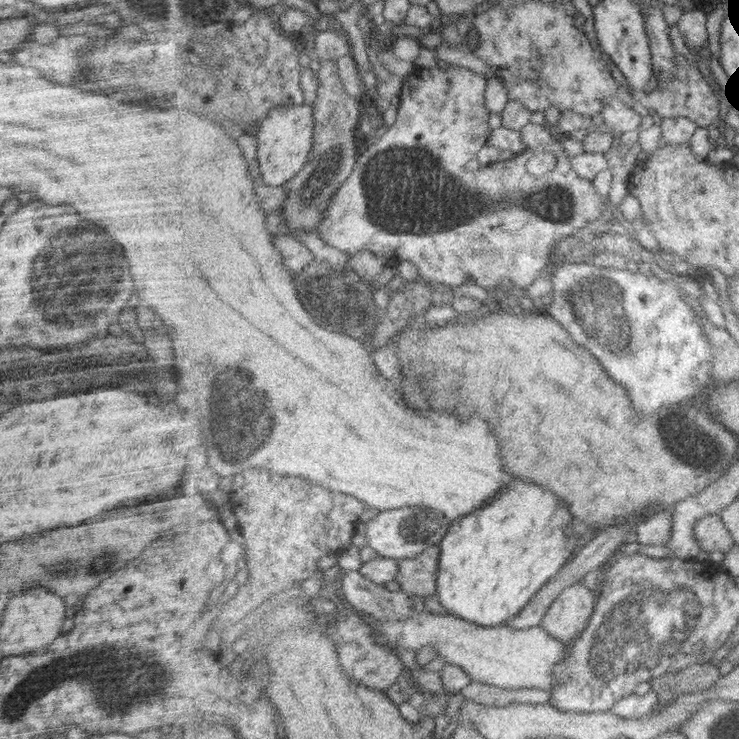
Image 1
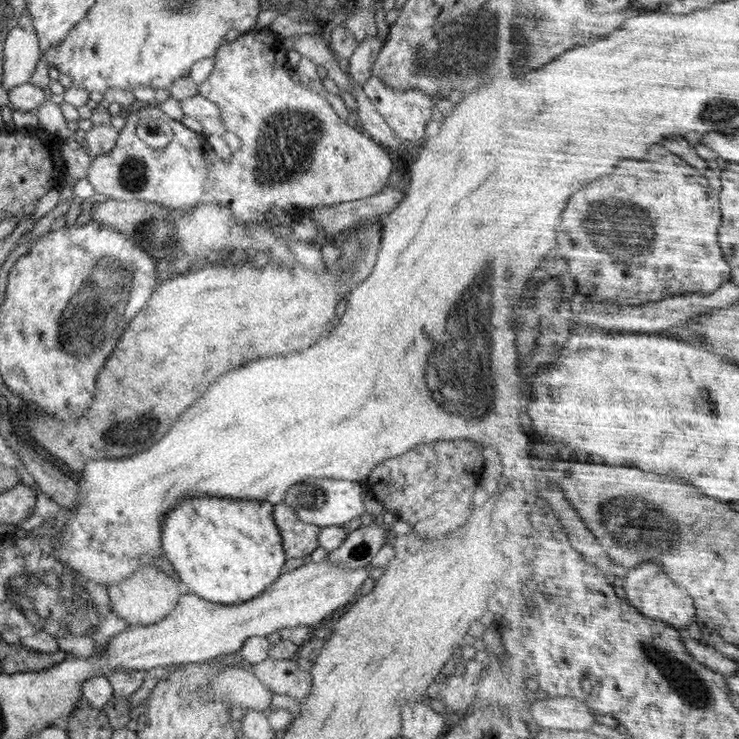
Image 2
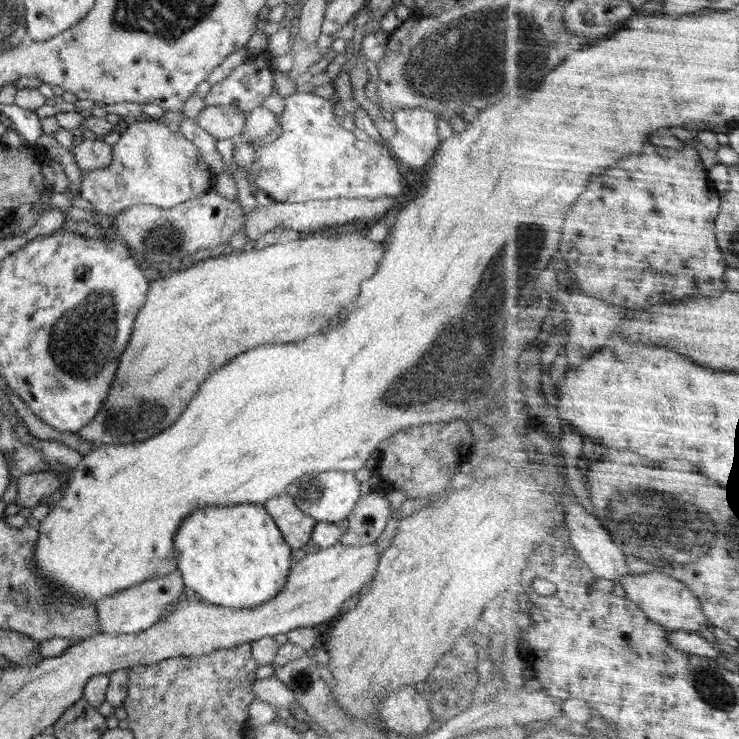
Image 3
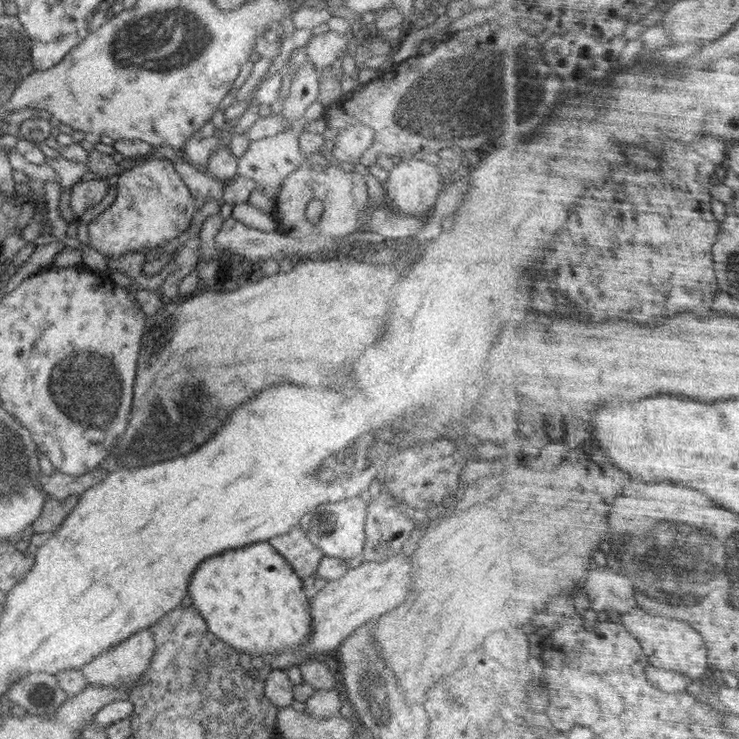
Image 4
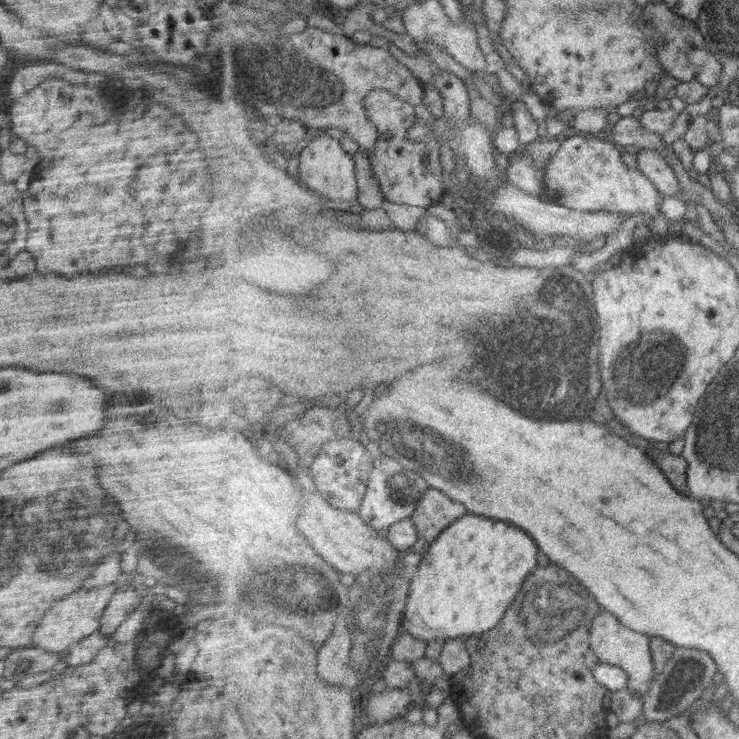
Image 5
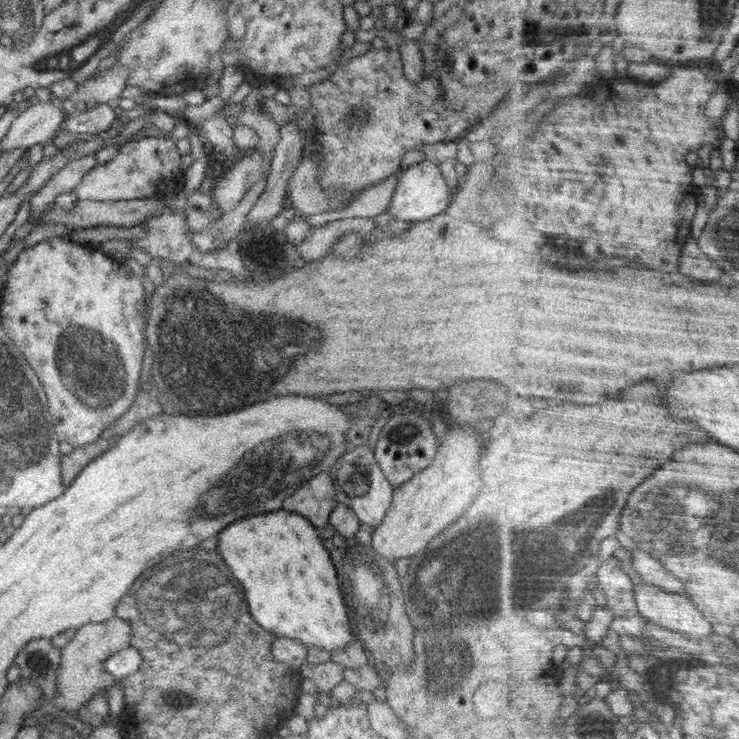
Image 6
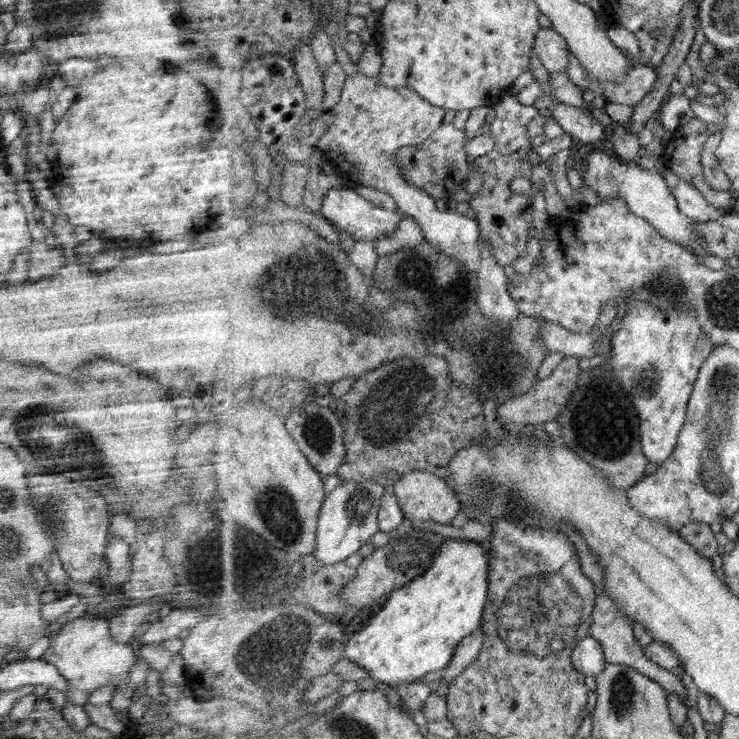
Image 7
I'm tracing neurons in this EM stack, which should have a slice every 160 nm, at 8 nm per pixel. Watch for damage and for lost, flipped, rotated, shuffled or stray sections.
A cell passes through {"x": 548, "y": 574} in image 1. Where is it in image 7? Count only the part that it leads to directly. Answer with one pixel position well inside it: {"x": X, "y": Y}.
{"x": 416, "y": 632}

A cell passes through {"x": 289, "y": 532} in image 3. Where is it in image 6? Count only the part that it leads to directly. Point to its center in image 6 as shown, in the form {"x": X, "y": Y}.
{"x": 316, "y": 498}

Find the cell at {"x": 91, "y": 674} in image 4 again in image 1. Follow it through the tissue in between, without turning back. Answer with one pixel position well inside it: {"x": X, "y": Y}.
{"x": 568, "y": 613}

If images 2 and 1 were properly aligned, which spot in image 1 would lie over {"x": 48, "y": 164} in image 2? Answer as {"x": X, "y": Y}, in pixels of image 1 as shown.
{"x": 653, "y": 197}

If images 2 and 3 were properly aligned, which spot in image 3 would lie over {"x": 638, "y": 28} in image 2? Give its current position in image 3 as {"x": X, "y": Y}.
{"x": 640, "y": 27}

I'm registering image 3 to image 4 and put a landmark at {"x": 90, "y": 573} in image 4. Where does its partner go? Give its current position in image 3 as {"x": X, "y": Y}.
{"x": 89, "y": 539}

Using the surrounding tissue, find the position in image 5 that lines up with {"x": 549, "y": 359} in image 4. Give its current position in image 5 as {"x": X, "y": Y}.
{"x": 189, "y": 327}

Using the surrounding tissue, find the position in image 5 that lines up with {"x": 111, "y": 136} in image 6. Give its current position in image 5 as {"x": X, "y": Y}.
{"x": 629, "y": 142}

